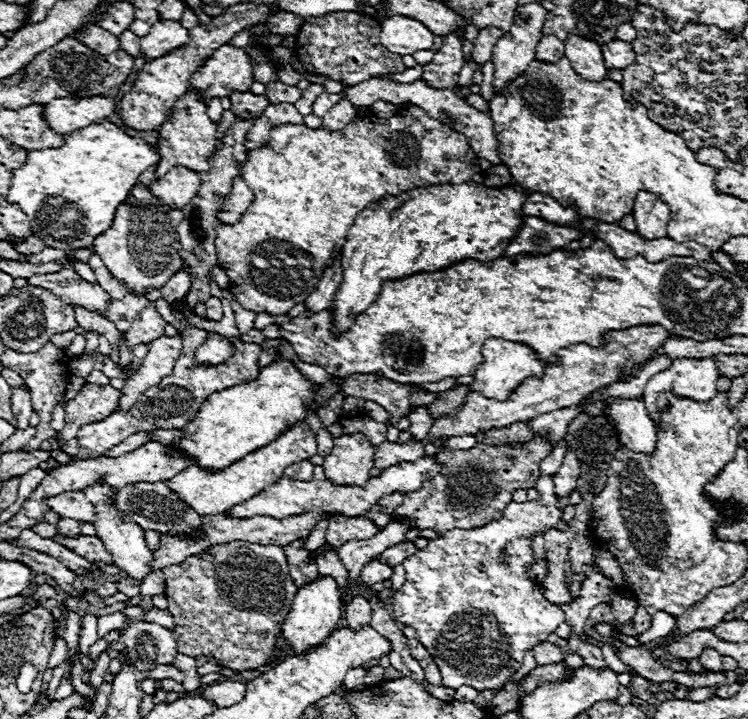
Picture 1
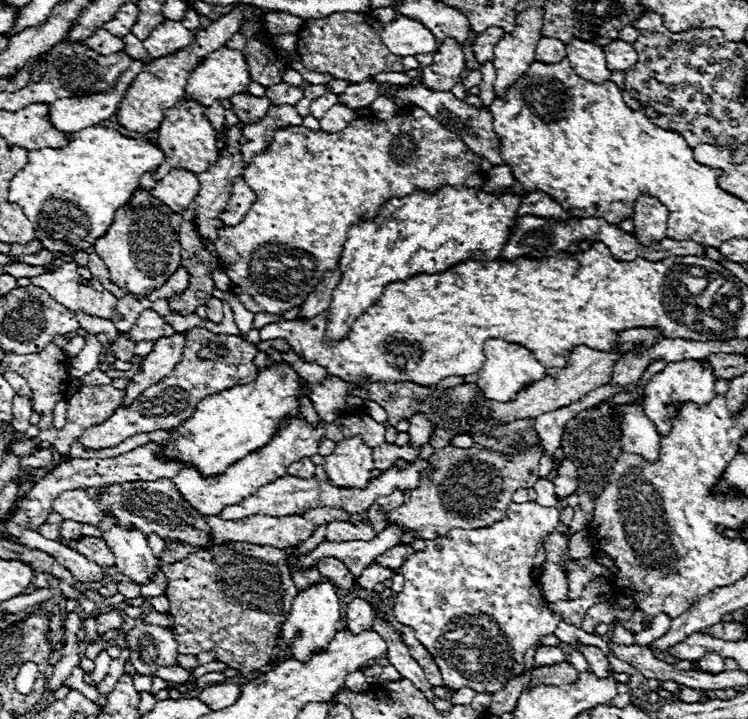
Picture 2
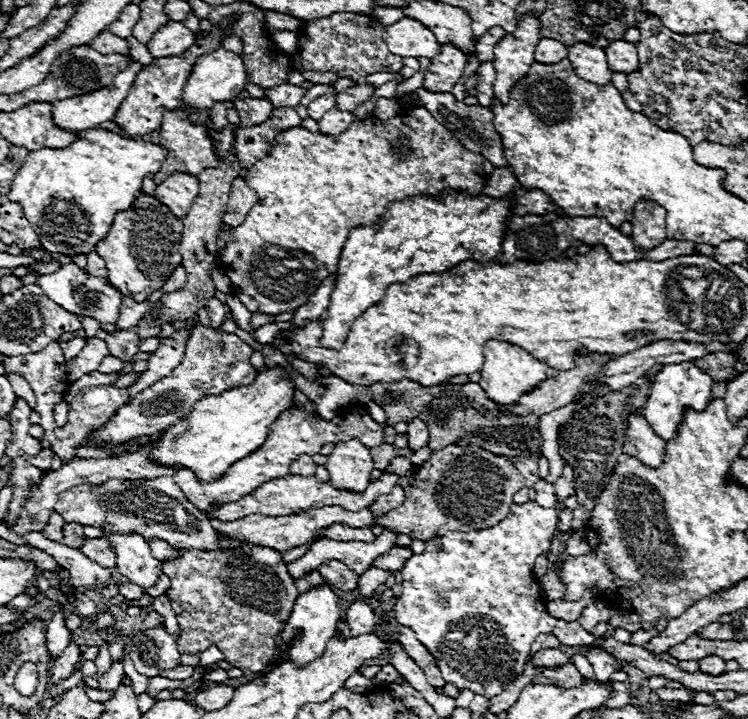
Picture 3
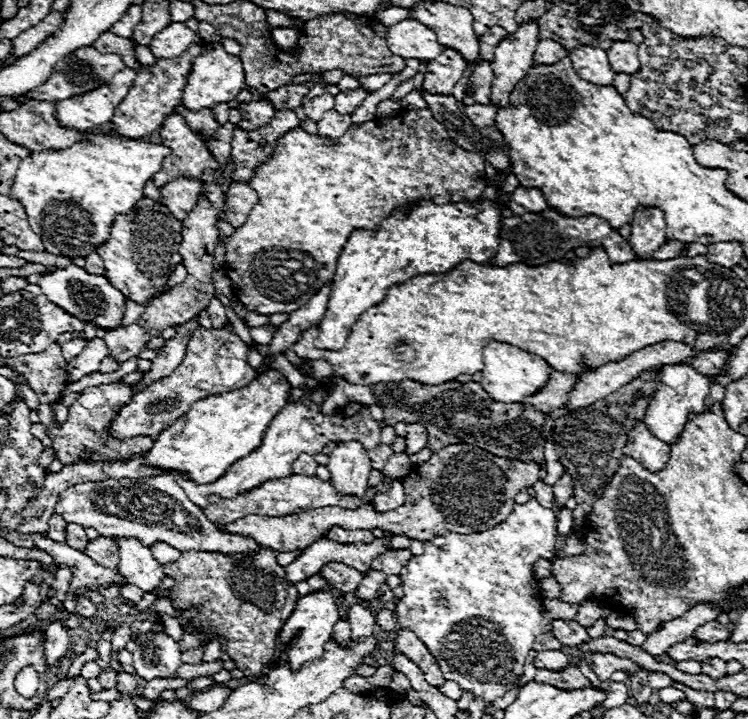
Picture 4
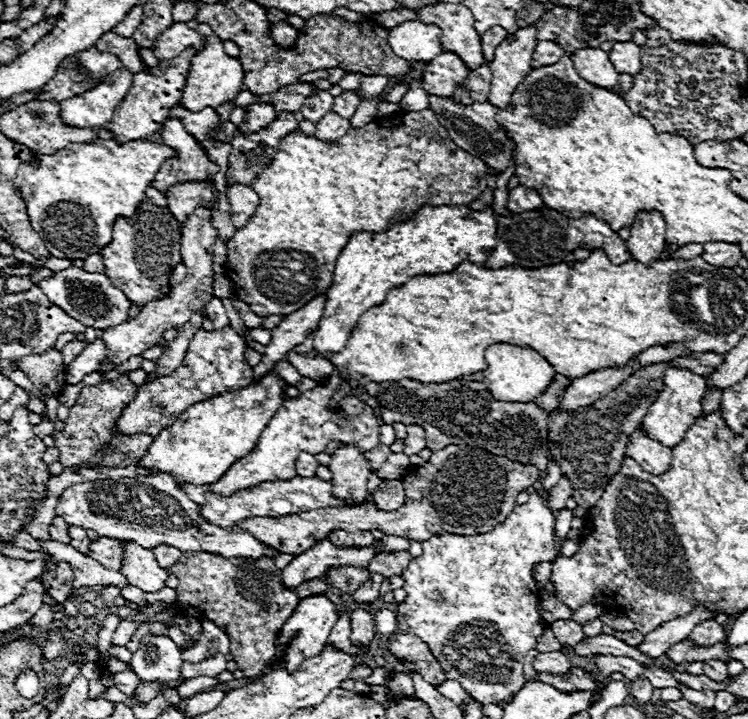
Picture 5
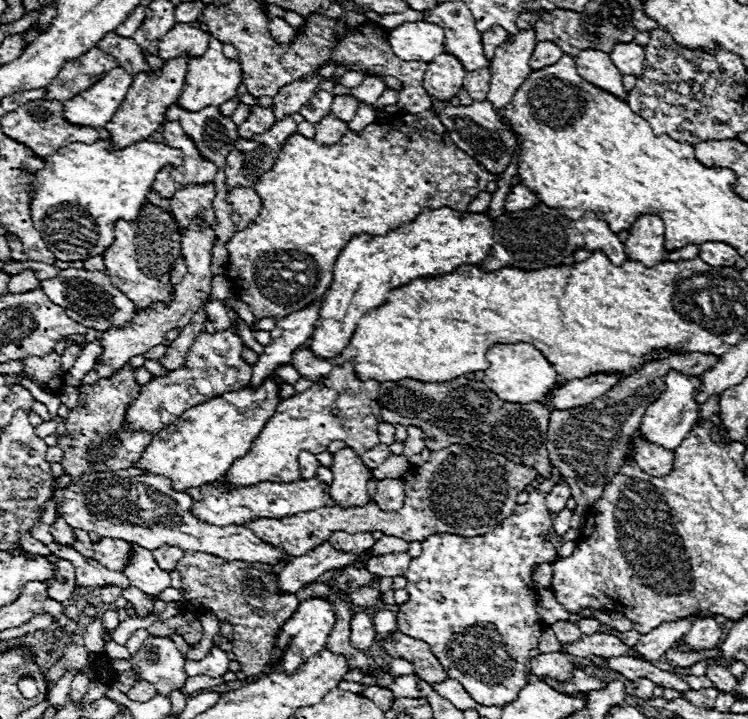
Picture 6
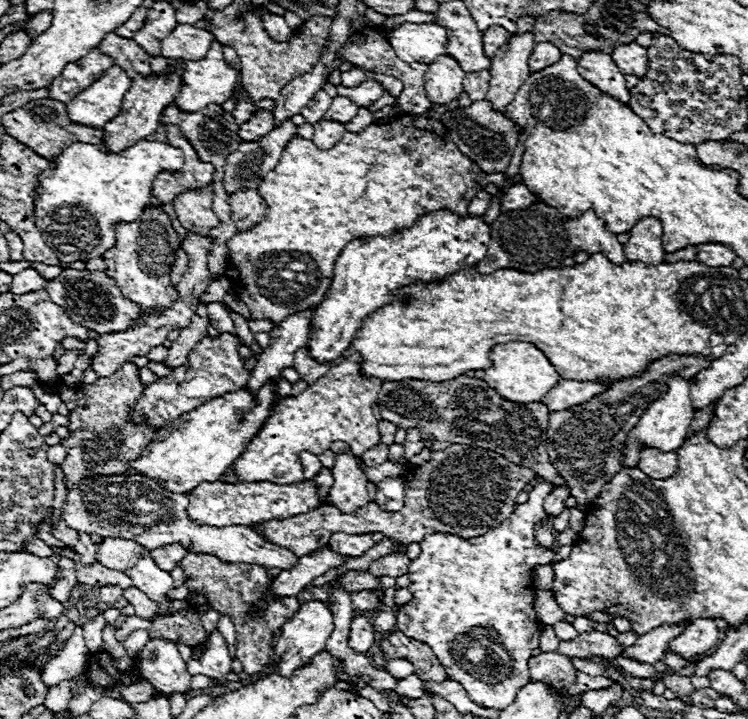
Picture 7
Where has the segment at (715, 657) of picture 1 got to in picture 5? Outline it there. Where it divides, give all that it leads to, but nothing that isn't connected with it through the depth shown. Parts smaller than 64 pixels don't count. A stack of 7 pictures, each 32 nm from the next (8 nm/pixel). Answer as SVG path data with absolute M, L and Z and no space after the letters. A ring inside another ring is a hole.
M706 660L704 662L704 674L708 676L708 678L712 678L712 680L726 680L730 674L728 674L728 670L726 670L726 662L722 662L722 660Z

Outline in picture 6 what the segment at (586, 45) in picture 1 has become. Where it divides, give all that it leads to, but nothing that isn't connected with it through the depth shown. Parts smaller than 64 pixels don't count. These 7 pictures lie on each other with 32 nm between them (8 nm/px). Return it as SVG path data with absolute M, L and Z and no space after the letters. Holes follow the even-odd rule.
M588 50L580 52L580 56L574 58L576 68L584 80L596 84L598 88L606 88L606 92L614 92L618 98L626 98L626 90L622 86L622 74L612 64L610 56L600 50Z

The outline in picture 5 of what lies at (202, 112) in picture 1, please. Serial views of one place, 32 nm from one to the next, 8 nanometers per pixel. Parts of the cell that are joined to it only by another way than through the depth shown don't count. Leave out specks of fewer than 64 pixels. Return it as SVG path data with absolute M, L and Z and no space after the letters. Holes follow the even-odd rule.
M166 118L160 136L166 146L178 152L178 160L166 160L160 172L154 176L152 186L160 192L168 190L168 186L178 180L202 182L206 176L218 172L218 166L206 156L198 140L186 132L180 118Z

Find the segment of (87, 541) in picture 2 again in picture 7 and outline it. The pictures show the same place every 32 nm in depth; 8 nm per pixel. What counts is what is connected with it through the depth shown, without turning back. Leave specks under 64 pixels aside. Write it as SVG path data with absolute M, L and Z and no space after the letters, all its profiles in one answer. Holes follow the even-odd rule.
M112 538L112 540L102 540L100 544L96 544L96 556L98 562L104 564L106 568L112 570L126 570L130 566L134 566L134 562L138 560L138 556L142 554L142 546L132 542L132 540L124 540L124 538Z

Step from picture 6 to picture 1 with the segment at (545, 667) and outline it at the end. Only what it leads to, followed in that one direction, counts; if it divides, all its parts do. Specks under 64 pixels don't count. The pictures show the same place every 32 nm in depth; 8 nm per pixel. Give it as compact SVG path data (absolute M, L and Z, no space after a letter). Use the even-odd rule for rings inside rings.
M550 642L536 644L536 648L532 652L534 652L534 660L536 660L538 666L542 666L542 664L554 664L554 662L562 662L564 660L562 650L556 644L550 644Z

